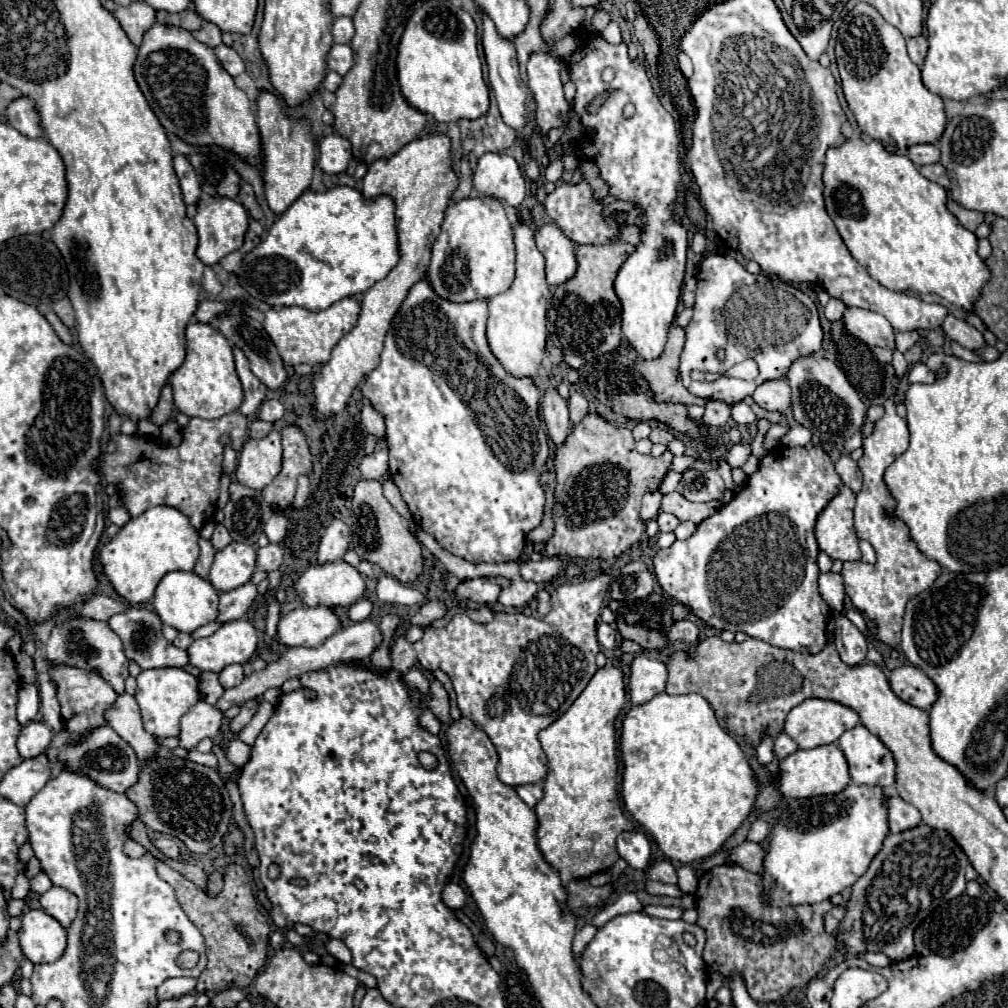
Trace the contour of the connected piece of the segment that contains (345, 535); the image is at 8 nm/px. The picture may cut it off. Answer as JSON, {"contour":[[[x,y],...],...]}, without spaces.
{"contour":[[[333,521],[319,543],[319,551],[317,551],[317,561],[319,563],[329,563],[335,561],[339,557],[343,557],[343,553],[349,547],[349,537],[351,537],[351,529],[343,523],[343,521]]]}

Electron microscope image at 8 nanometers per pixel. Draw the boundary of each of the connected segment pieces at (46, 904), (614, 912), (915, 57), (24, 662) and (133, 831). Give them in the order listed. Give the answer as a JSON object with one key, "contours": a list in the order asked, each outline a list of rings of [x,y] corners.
{"contours":[[[[53,885],[47,893],[43,893],[39,897],[39,903],[43,911],[53,915],[63,927],[69,927],[77,915],[77,897],[71,891],[57,885]]],[[[627,893],[627,895],[619,897],[611,907],[607,907],[607,909],[603,909],[599,915],[595,915],[593,925],[601,927],[601,925],[605,925],[607,921],[611,921],[613,917],[617,917],[617,915],[621,915],[621,913],[631,913],[631,911],[641,911],[641,903],[639,903],[639,899],[635,897],[635,893]]],[[[921,35],[921,37],[915,37],[915,39],[909,39],[907,41],[907,49],[909,49],[909,57],[911,61],[917,65],[917,67],[923,67],[925,63],[925,55],[927,55],[927,39]]],[[[21,651],[19,655],[15,655],[15,665],[17,665],[17,673],[19,673],[19,677],[21,677],[23,683],[35,683],[37,673],[33,669],[33,659],[25,651]]],[[[137,821],[137,823],[133,823],[133,825],[131,825],[129,835],[131,835],[131,839],[135,839],[135,841],[143,843],[143,847],[145,847],[147,851],[155,853],[155,857],[159,859],[159,855],[161,855],[161,853],[159,853],[159,851],[153,847],[153,843],[151,843],[151,839],[149,839],[149,835],[147,835],[147,827],[145,827],[141,821]]]]}

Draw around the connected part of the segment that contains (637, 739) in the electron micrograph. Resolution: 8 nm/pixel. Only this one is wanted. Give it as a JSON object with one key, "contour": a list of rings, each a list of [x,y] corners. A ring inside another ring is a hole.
{"contour":[[[661,693],[657,697],[653,697],[653,701],[645,703],[645,705],[637,705],[631,707],[631,711],[625,715],[623,719],[623,733],[621,733],[621,751],[623,751],[623,763],[625,763],[625,773],[623,773],[623,803],[625,803],[625,811],[637,821],[641,823],[651,837],[655,837],[659,849],[671,859],[671,861],[679,861],[679,863],[699,863],[703,857],[709,857],[713,853],[717,853],[721,849],[721,845],[743,825],[743,821],[751,815],[751,809],[759,797],[759,787],[757,787],[757,777],[753,773],[753,769],[749,767],[749,761],[745,759],[743,749],[739,747],[739,743],[719,725],[715,711],[711,709],[709,701],[703,695],[697,693],[689,693],[689,695],[669,695],[669,693]]]}

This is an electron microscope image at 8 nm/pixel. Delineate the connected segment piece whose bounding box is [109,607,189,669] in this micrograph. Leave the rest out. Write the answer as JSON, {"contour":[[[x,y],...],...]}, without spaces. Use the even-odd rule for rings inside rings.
{"contour":[[[131,607],[125,613],[113,615],[109,619],[109,627],[119,635],[123,643],[125,657],[129,661],[135,661],[141,669],[153,669],[153,667],[185,667],[189,663],[189,653],[185,649],[175,647],[171,641],[167,641],[161,633],[161,619],[151,609],[139,609]]]}

